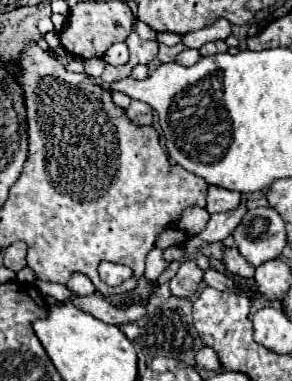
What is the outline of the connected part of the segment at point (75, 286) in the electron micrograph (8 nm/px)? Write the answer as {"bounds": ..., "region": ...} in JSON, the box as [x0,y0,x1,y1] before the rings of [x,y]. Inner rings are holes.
{"bounds":[66,273,95,295],"region":[[[73,273],[66,285],[72,293],[77,293],[77,295],[93,295],[95,293],[91,279],[81,273]]]}

